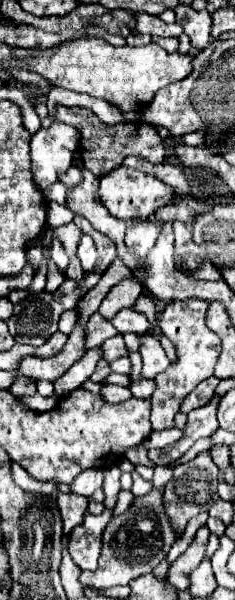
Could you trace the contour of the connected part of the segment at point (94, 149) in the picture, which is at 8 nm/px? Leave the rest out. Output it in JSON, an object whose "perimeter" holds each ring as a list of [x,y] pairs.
{"perimeter":[[[58,106],[56,110],[56,118],[64,124],[76,126],[80,132],[80,156],[82,156],[82,166],[90,172],[94,172],[96,176],[104,176],[110,170],[118,168],[122,164],[122,160],[130,154],[142,156],[146,160],[164,160],[166,152],[164,152],[164,144],[162,138],[158,136],[156,128],[144,122],[132,124],[132,122],[124,122],[124,124],[116,124],[116,126],[106,126],[98,120],[98,116],[88,110],[88,108],[64,108]]]}

